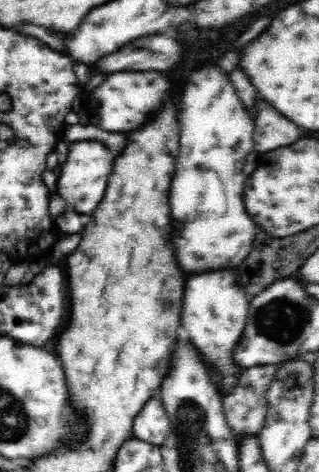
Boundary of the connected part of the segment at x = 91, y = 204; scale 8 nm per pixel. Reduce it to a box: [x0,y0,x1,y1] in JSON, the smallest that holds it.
[56,141,112,213]

